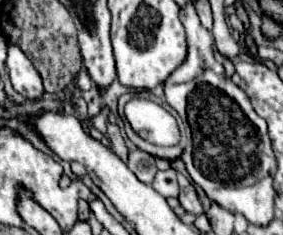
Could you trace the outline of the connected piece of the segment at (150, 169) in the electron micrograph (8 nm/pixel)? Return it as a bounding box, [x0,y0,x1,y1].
[127,151,157,185]

